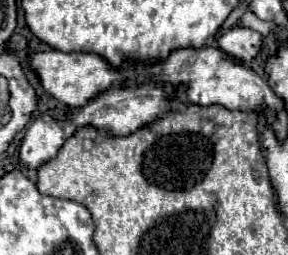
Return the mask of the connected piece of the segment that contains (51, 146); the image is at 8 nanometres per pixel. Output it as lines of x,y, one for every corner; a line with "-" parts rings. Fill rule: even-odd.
41,115
27,129
19,149
19,159
29,169
39,169
57,155
63,141
63,127
49,115

